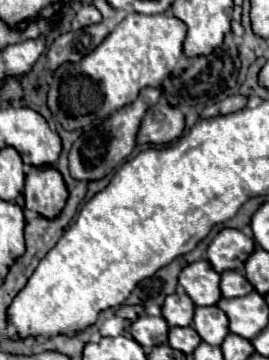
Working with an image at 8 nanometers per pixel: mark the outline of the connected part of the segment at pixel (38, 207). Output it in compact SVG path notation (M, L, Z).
M50 166L30 168L24 188L24 200L28 210L34 210L44 218L56 218L56 214L64 210L66 198L68 192L58 170Z

